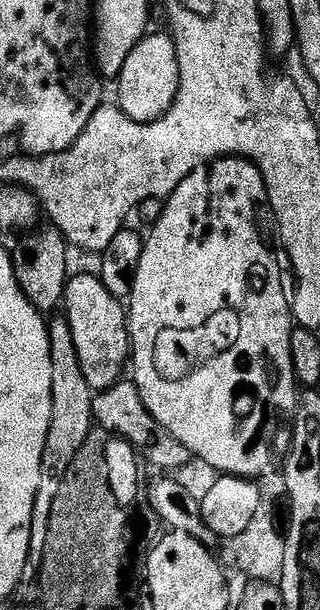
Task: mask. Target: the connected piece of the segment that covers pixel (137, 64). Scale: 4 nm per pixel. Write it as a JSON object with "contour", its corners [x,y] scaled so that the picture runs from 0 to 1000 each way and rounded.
{"contour":[[[466,52],[397,92],[384,118],[359,130],[366,161],[391,192],[431,203],[494,200],[547,170],[547,157],[566,136],[566,107],[553,90],[553,74],[516,52]]]}

